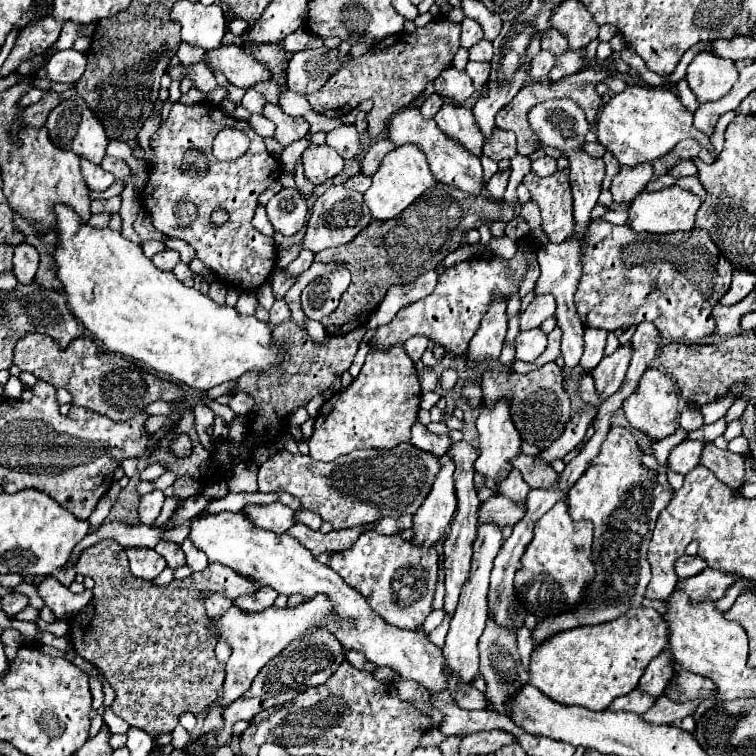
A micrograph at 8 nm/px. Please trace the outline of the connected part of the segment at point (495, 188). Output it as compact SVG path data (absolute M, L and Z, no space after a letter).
M510 170L506 172L496 172L488 184L486 184L486 190L488 190L488 198L492 200L502 200L504 198L504 190L506 190L506 184L508 184L508 176L510 176Z

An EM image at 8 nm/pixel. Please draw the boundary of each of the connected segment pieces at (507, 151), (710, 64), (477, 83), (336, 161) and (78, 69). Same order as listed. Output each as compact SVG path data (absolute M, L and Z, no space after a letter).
M494 128L494 134L490 134L490 138L486 138L486 148L490 148L494 152L484 152L484 156L492 158L496 162L502 158L512 158L518 154L514 134L510 134L508 130L502 130L502 128Z
M700 52L688 66L686 82L694 92L698 102L720 100L730 92L734 82L738 80L738 70L732 60L724 60L714 56L712 52Z
M468 62L466 72L472 78L472 84L474 84L476 92L484 90L484 86L488 82L488 76L490 76L490 66L486 62Z
M326 144L308 146L302 154L302 162L304 162L304 174L314 186L328 182L330 178L338 176L344 168L344 158Z
M70 48L58 50L46 64L46 78L52 82L78 82L86 69L86 55Z

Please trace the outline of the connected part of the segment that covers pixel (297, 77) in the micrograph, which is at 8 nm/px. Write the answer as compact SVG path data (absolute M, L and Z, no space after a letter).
M324 46L316 50L302 50L292 56L286 70L286 88L302 96L320 90L326 80L340 68L338 50Z

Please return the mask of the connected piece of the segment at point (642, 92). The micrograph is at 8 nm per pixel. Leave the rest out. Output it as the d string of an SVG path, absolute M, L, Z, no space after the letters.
M630 84L622 94L616 94L598 114L596 122L596 134L598 142L614 154L614 158L628 168L634 168L638 164L652 162L672 150L680 140L694 138L698 144L710 154L714 154L714 146L710 144L710 138L694 128L692 124L692 112L684 110L680 98L662 88L646 88L640 84Z

